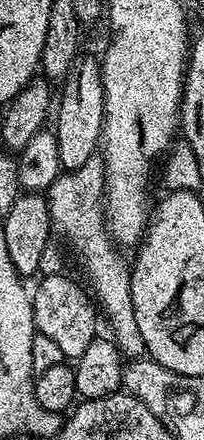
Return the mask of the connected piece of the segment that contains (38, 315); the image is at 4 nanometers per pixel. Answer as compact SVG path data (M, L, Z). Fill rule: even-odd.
M57 272L38 278L39 286L33 289L31 299L33 319L37 332L45 335L45 339L57 343L57 347L61 347L64 358L77 359L85 355L89 343L95 341L97 336L95 328L98 327L100 318L97 316L96 302L89 296L88 290L81 289L77 282L63 276L62 272Z

